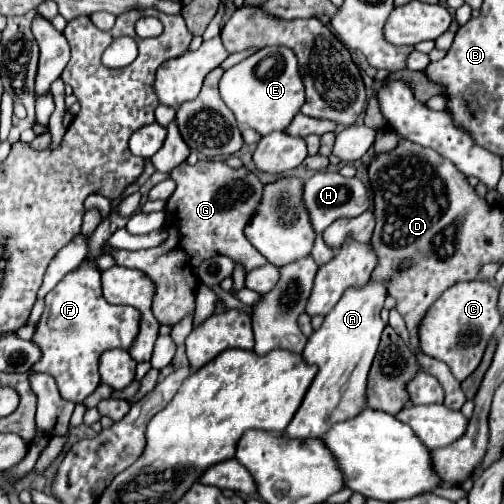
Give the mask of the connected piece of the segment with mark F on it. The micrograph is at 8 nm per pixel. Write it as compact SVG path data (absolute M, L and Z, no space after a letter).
M92 260L82 262L78 270L68 272L56 288L46 294L46 310L32 338L42 348L42 360L36 362L34 370L54 376L64 400L82 402L100 384L100 354L110 348L128 350L138 334L138 320L138 310L112 306L102 298L100 270L96 270Z

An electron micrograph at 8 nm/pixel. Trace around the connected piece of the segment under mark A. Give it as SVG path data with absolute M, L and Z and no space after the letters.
M368 282L346 290L344 298L340 298L340 302L326 314L322 326L308 338L302 356L308 364L318 366L318 374L310 384L302 406L286 428L288 436L318 438L332 424L350 420L366 408L366 378L386 326L380 318L386 296L388 290L382 282Z

